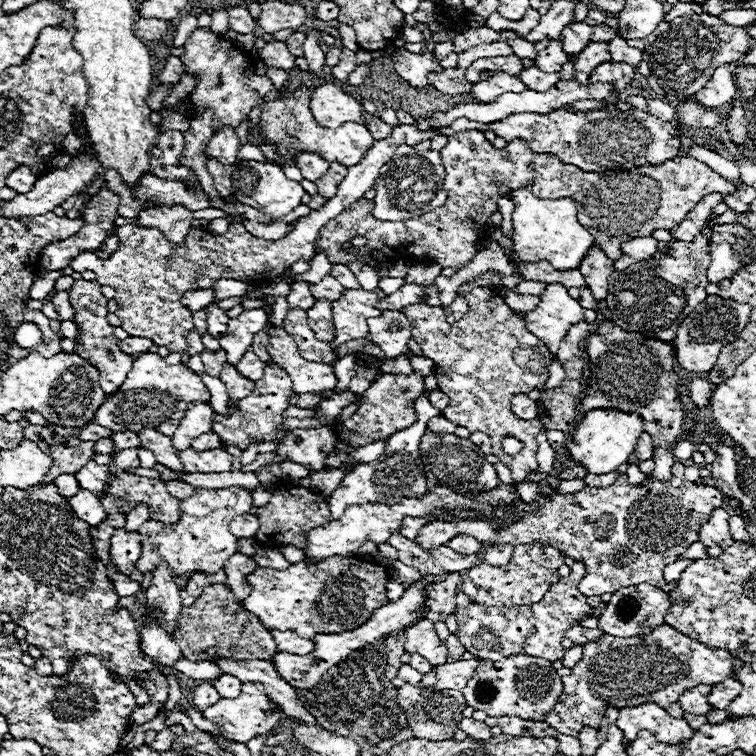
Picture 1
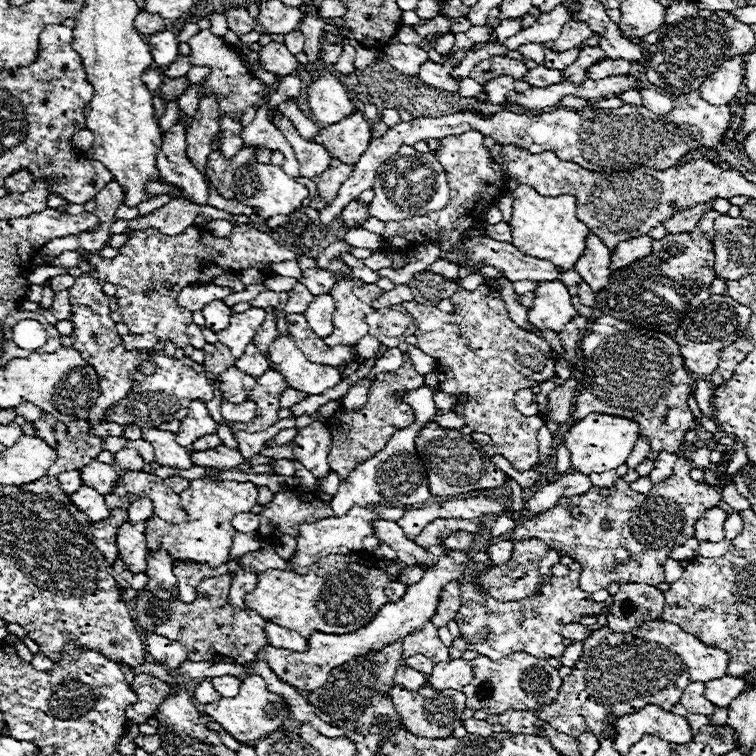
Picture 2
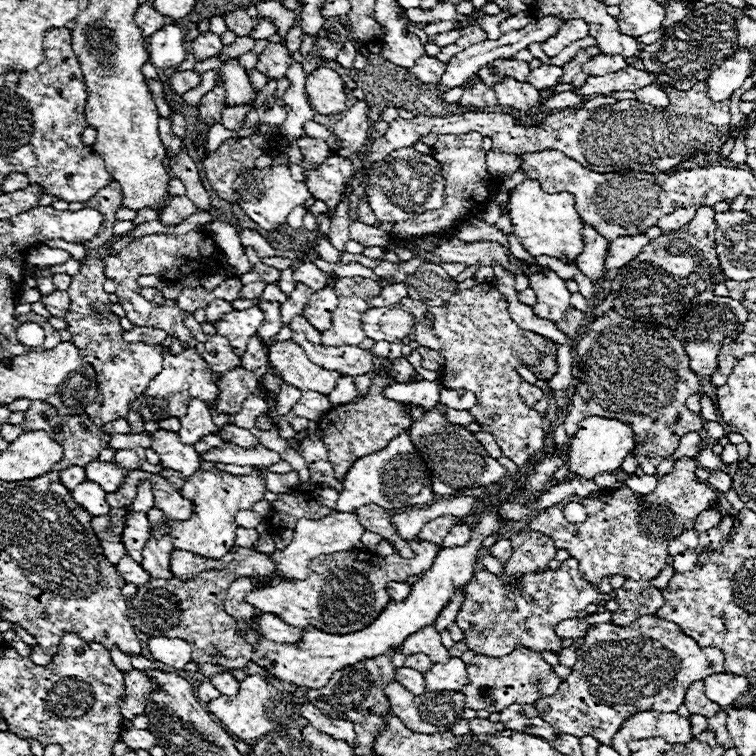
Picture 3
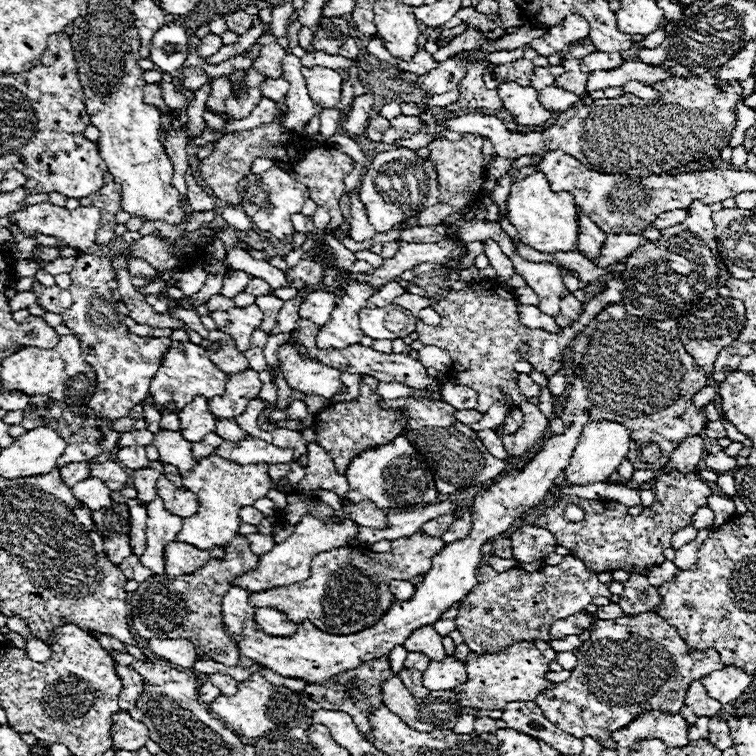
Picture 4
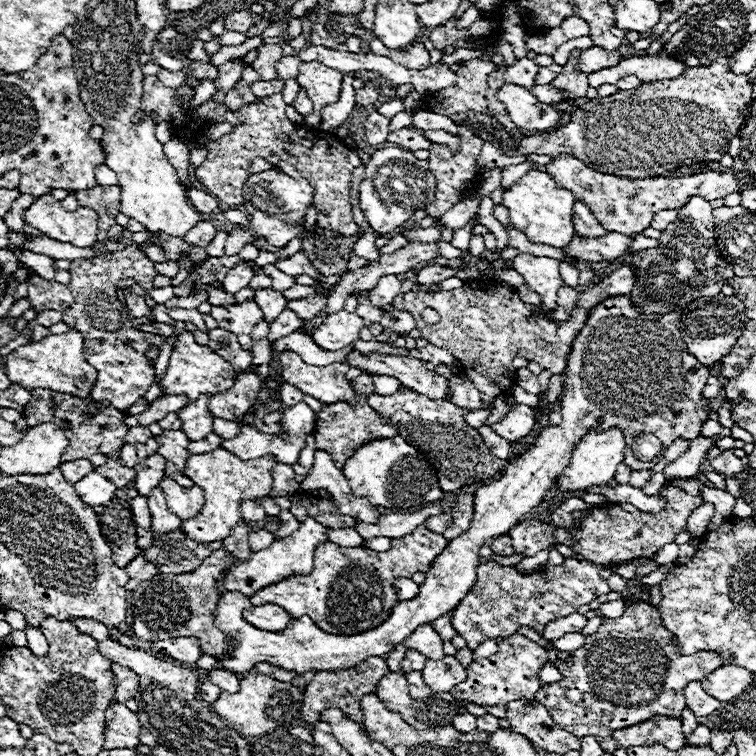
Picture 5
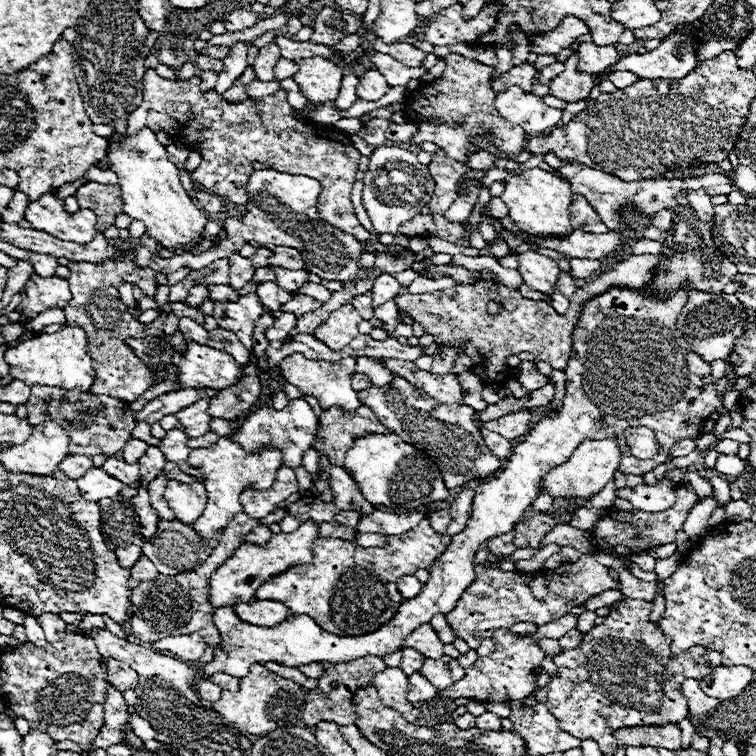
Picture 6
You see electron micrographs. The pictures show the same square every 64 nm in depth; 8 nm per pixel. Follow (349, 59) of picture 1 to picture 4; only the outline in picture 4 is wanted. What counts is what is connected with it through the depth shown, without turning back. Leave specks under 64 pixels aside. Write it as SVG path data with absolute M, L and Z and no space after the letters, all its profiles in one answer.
M346 38L346 42L340 46L340 56L346 56L346 58L356 58L360 54L360 46L358 46L358 40L356 38Z

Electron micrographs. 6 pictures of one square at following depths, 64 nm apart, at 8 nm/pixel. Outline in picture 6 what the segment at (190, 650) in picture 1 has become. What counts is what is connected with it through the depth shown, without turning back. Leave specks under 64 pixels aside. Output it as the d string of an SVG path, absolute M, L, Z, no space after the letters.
M240 512L236 514L230 524L224 528L220 544L212 550L210 558L196 570L192 572L182 572L180 576L158 576L156 580L148 580L148 582L140 582L130 596L132 602L132 618L130 618L130 634L136 636L142 642L156 642L164 636L180 636L180 632L200 632L200 636L204 636L204 642L210 646L218 646L220 644L220 632L212 622L212 614L214 608L208 602L206 596L206 580L210 576L210 572L222 564L224 558L232 556L232 550L236 550L236 546L240 542L244 542L244 534L250 532L254 526L258 526L260 520L250 518L248 514Z

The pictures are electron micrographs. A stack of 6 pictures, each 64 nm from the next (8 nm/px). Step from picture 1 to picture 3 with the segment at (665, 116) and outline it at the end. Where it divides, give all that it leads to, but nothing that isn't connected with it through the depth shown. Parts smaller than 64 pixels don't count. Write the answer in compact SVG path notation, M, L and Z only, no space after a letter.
M656 84L646 86L646 88L638 88L638 90L634 90L634 94L644 104L652 104L656 108L666 108L668 106L668 96Z

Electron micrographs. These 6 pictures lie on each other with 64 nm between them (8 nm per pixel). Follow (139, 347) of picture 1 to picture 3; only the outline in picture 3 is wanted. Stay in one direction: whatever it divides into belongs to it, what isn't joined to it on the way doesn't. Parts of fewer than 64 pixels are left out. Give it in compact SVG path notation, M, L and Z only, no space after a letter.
M134 326L132 330L124 332L124 340L128 340L128 342L154 344L154 342L162 342L166 338L168 338L168 332L158 330L158 328L148 328L148 326Z

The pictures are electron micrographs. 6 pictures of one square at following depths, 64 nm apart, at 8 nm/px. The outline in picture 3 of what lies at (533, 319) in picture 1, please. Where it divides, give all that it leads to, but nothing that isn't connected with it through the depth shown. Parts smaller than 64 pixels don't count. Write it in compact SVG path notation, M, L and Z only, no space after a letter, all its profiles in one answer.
M544 266L544 274L534 272L528 276L528 280L538 298L534 312L540 318L558 322L564 316L564 310L570 306L570 292L566 290L564 280L548 266Z

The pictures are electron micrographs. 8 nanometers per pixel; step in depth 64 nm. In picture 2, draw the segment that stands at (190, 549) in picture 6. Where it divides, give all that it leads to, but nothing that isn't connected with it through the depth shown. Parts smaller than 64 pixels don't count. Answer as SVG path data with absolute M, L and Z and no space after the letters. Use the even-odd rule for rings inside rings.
M236 532L233 545L230 551L229 560L239 557L242 554L260 549L261 540L256 532L241 533ZM174 562L174 576L178 580L180 596L184 602L194 600L194 588L202 578L216 577L228 572L227 563L217 568L210 568L208 564L200 562Z

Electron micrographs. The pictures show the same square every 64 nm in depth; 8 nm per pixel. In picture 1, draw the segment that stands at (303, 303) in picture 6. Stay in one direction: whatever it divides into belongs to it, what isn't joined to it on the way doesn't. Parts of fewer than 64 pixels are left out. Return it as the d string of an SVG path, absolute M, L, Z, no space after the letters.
M326 298L316 300L316 304L306 310L308 316L308 324L314 330L318 340L330 342L334 336L334 326L332 326L332 302Z

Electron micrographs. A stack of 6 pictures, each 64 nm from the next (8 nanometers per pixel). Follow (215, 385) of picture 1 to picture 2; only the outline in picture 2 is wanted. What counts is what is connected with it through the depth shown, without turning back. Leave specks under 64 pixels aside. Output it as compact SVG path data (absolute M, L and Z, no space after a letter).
M222 400L220 412L228 422L246 422L246 424L250 424L252 416L256 416L256 402L246 400L242 404L232 404L232 402Z

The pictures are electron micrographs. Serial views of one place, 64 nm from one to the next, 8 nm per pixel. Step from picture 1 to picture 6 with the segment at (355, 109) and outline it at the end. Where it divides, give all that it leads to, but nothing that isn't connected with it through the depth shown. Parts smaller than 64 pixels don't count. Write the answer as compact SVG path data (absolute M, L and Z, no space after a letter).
M322 56L314 58L296 58L292 60L298 66L298 72L292 80L300 86L300 92L312 100L314 104L322 104L326 100L336 100L342 80L342 68L332 60Z

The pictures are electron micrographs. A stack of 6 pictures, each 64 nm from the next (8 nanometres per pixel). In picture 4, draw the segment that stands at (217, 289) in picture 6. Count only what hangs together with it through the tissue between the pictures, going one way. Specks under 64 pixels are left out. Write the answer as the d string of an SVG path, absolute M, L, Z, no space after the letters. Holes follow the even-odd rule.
M190 266L180 276L178 287L185 296L191 296L203 287L207 273L202 266ZM212 294L206 306L208 306L210 312L214 312L214 310L228 310L228 308L234 306L234 300L230 300L230 298L222 296L222 294Z

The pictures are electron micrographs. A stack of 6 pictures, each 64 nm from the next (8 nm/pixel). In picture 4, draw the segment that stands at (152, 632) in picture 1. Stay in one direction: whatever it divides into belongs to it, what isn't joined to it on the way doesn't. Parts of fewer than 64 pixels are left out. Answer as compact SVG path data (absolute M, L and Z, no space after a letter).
M152 638L150 644L148 644L148 650L152 654L156 654L158 658L170 660L170 662L174 662L178 666L184 666L184 668L192 668L194 662L198 660L194 644L186 638L178 638L178 640Z

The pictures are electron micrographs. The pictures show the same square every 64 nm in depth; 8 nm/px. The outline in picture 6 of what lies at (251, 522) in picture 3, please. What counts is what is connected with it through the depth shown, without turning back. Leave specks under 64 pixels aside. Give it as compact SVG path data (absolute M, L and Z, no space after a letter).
M282 470L280 474L282 476L278 476L276 484L272 484L268 490L252 490L252 488L244 490L244 494L240 496L240 504L244 512L248 512L248 516L264 518L270 512L274 512L274 508L282 504L288 496L298 492L298 478L294 470Z

